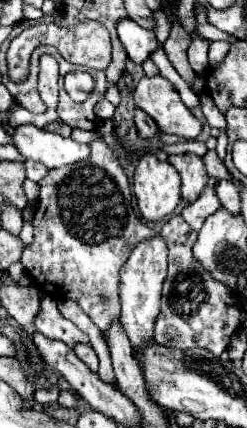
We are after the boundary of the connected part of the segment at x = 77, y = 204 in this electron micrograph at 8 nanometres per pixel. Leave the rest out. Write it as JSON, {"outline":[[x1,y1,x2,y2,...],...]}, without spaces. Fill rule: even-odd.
{"outline":[[91,141,91,157,87,161,79,161,69,167,51,169,49,177,45,177,41,185,39,203,33,217,35,241,31,247,25,247,21,263,27,273,39,283,39,289,51,293,55,299,73,299,83,307,83,311,95,321,101,331,107,331,107,325,113,325,121,317,121,301,119,301,119,269,125,265,131,249,145,239,155,237,155,231,145,227,133,211,133,197,129,179,123,173,123,167,115,153,103,145,103,141]]}

